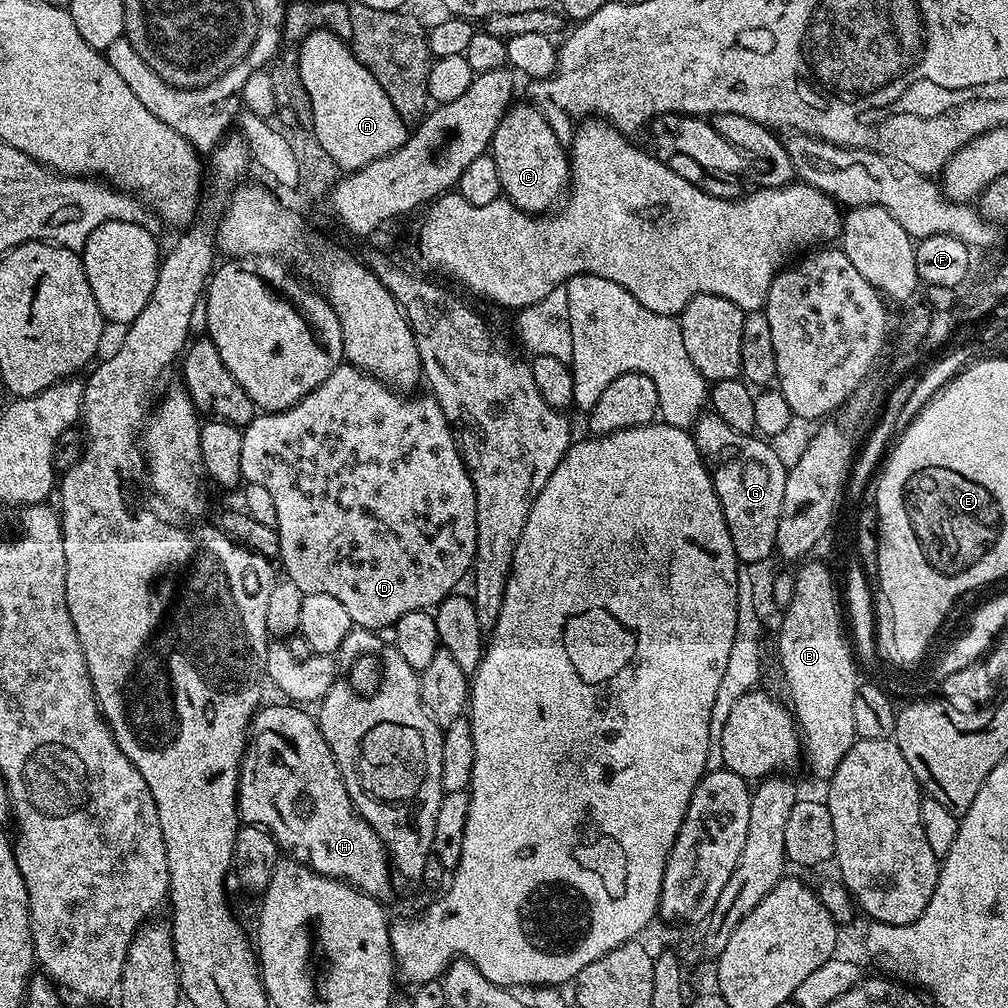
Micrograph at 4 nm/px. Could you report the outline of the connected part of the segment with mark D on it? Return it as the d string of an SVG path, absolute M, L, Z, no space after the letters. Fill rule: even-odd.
M344 362L334 370L334 374L330 374L330 378L326 378L326 382L322 382L322 386L306 394L306 398L299 400L293 408L284 412L257 414L247 428L243 429L242 477L249 484L266 486L266 491L274 498L274 507L278 513L275 529L280 539L278 560L279 563L284 563L284 568L288 571L287 579L303 593L317 592L338 598L338 602L346 606L346 614L350 614L353 625L358 628L391 629L407 612L435 609L436 605L457 591L456 583L464 575L465 579L474 568L476 495L472 479L467 466L464 465L452 425L449 424L446 414L442 414L442 406L430 394L416 395L401 394L353 364Z

